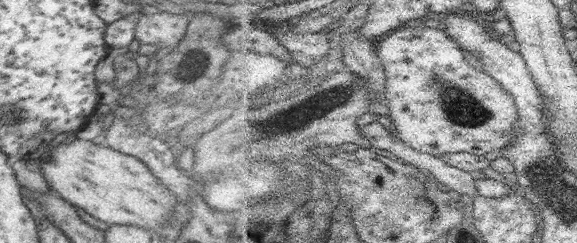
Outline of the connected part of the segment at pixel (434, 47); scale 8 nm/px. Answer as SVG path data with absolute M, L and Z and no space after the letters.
M420 26L413 28L401 28L396 30L391 35L388 35L378 41L379 52L383 63L385 64L388 73L388 106L390 108L390 117L397 127L397 131L401 139L408 145L419 152L432 154L433 156L445 155L448 153L467 152L470 154L487 155L491 152L505 152L513 140L513 131L517 127L517 121L521 117L515 98L498 82L489 71L483 73L480 65L475 65L471 61L471 55L458 42L454 37L448 35L444 27L429 28Z

